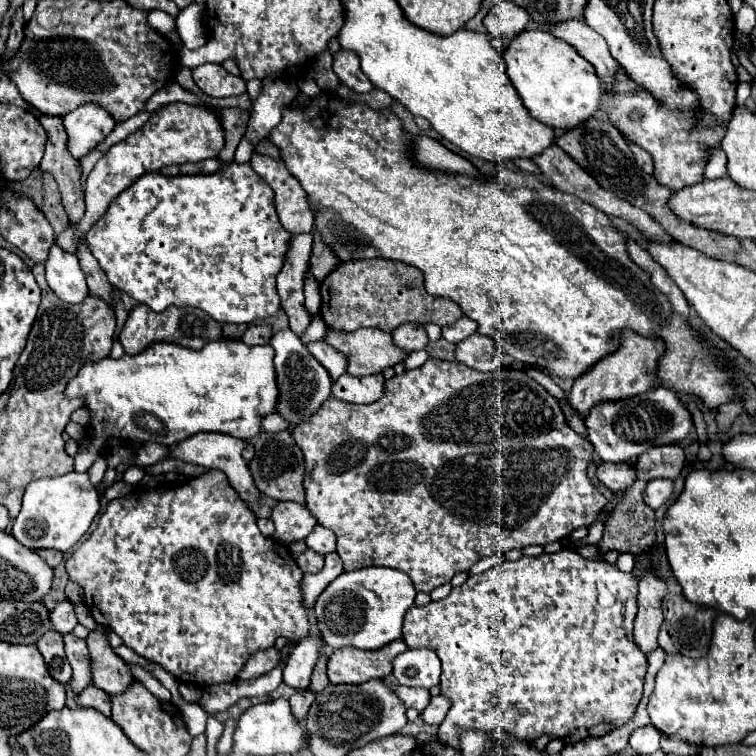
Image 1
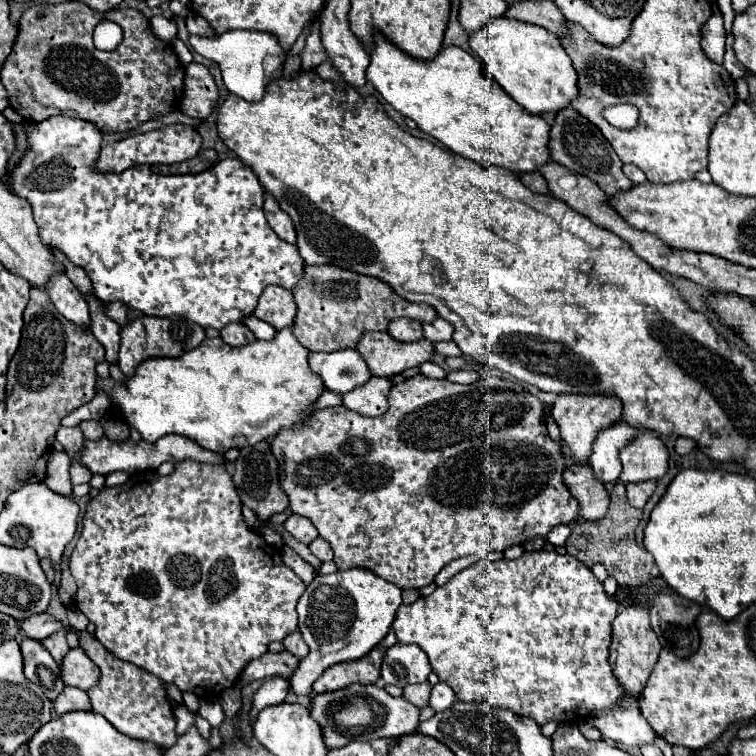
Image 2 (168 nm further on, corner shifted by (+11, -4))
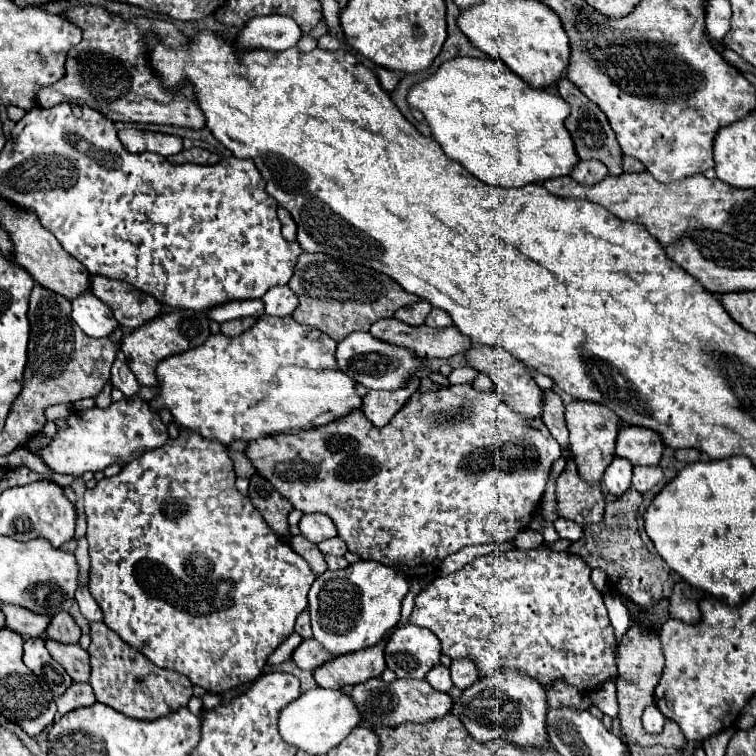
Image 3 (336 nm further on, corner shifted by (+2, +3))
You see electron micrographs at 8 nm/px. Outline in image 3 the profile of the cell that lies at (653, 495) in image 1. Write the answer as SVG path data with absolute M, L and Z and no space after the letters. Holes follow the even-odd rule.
M634 467L634 477L632 477L632 487L638 493L646 493L650 491L656 483L660 483L664 477L660 467Z

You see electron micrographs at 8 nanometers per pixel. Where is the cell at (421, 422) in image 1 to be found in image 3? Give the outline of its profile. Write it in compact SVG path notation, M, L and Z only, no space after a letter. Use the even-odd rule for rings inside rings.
M464 383L464 385L440 387L436 391L416 391L408 399L408 403L384 427L376 427L360 409L354 409L346 417L338 417L338 421L332 421L324 427L314 427L310 431L300 431L296 435L286 435L286 433L282 435L280 433L280 435L270 435L270 437L260 437L256 441L250 441L246 455L254 463L256 471L262 473L274 485L274 489L278 489L294 505L294 509L300 509L302 513L328 515L334 521L338 535L346 541L348 551L358 553L362 559L374 559L382 565L396 567L404 575L422 577L422 575L434 573L438 563L442 563L448 555L460 551L462 547L512 541L520 531L528 529L534 515L536 515L536 509L544 497L552 463L560 457L560 445L550 435L550 431L546 429L546 425L540 417L526 419L520 413L514 413L498 397L498 393L494 393L494 387L488 391L478 391L478 389L474 389L472 383Z

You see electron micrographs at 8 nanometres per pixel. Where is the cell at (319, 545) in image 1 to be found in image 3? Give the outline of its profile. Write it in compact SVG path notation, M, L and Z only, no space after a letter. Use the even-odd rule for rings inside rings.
M340 537L326 539L326 541L322 541L318 547L320 547L322 553L330 553L330 555L336 555L336 557L340 557L340 555L344 555L344 553L348 551L348 549L346 549L346 543L344 543Z

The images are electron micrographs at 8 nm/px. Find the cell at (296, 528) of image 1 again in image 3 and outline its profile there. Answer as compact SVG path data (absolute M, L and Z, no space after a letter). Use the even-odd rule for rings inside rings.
M320 513L302 515L298 527L300 527L302 537L306 537L308 541L312 541L312 543L316 543L316 545L318 545L320 541L326 541L326 539L338 535L332 519L326 517L326 515L320 515Z

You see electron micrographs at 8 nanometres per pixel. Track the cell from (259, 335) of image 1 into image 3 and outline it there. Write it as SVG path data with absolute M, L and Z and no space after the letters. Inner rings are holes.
M244 317L244 319L234 319L234 321L226 321L222 323L222 333L228 335L228 337L238 337L242 335L246 329L254 327L256 325L256 319L254 317Z

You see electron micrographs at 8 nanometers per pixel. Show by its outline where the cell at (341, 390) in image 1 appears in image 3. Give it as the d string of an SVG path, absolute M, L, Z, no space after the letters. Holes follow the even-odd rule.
M410 377L406 385L394 391L368 391L368 395L362 399L362 411L374 425L386 425L418 387L420 381L416 377Z

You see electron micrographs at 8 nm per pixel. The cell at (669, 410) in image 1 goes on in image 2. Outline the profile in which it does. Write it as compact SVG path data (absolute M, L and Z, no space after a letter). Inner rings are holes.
M617 422L613 424L613 428L605 428L605 432L597 436L597 444L593 448L593 456L589 464L599 482L615 484L619 480L621 460L617 456L617 448L621 448L621 444L627 444L635 434L637 434L637 428L625 422Z

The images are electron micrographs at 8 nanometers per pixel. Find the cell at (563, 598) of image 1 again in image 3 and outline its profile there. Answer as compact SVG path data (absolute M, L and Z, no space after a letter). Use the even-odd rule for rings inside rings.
M546 545L530 551L492 551L456 573L430 581L414 599L410 623L436 633L442 655L448 655L452 661L466 657L476 663L480 677L508 667L534 677L546 691L558 679L578 691L590 691L606 681L616 681L614 629L602 593L594 587L590 573L592 569L580 557L566 551L552 551Z

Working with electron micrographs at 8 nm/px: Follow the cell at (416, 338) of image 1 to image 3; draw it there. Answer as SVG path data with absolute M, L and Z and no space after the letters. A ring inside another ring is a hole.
M418 301L416 305L398 309L398 311L394 313L394 317L396 317L398 321L406 323L406 325L414 325L414 327L418 327L418 325L424 323L424 319L426 319L426 315L430 313L430 309L432 309L432 305L430 305L428 301Z

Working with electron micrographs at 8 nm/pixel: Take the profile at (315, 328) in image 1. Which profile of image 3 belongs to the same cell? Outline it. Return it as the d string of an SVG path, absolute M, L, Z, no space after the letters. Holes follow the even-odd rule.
M264 315L240 337L230 339L222 333L210 335L204 345L162 359L156 369L158 397L150 401L150 407L156 413L160 409L170 409L180 427L194 429L202 437L218 439L224 445L230 445L236 439L252 441L266 435L298 433L320 427L362 405L354 381L338 369L334 351L336 343L326 333L298 325L292 317Z

